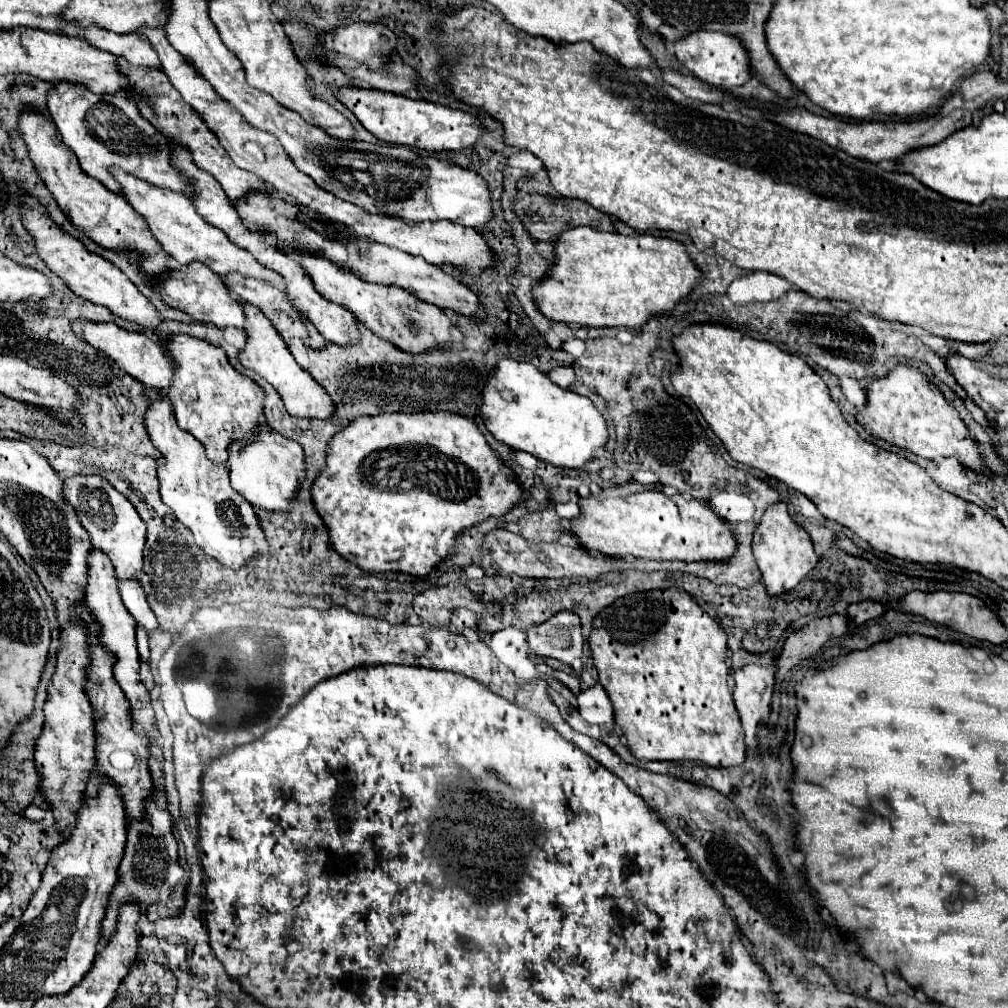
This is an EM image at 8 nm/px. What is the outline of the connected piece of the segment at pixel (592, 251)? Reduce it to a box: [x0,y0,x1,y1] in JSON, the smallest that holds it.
[531,227,701,329]

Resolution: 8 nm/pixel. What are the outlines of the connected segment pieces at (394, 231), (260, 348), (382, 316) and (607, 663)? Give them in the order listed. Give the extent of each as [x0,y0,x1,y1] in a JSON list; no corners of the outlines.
[[135,27,495,275],[239,301,333,419],[299,255,463,353],[589,587,745,767]]

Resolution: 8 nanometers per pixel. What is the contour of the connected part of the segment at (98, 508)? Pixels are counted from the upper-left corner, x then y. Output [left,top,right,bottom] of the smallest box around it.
[63,475,145,579]

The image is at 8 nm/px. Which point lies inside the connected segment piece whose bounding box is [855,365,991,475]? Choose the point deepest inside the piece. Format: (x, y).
(905, 408)

